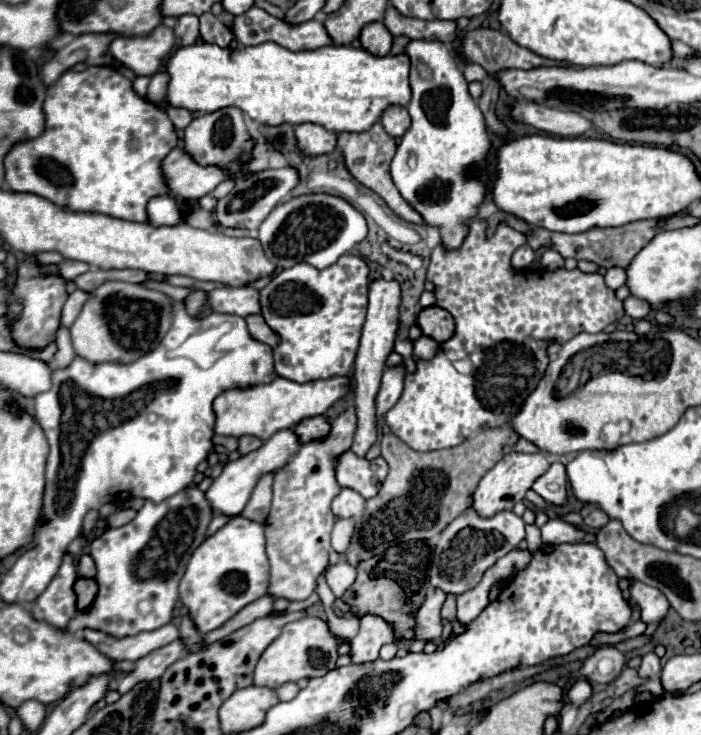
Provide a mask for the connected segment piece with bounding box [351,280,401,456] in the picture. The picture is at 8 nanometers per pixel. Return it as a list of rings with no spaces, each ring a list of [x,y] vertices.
[[[375,280],[369,286],[369,308],[367,308],[367,320],[363,324],[361,344],[353,368],[353,394],[355,394],[355,416],[357,416],[357,428],[353,436],[351,450],[357,456],[365,456],[371,444],[377,440],[377,392],[381,386],[381,376],[385,370],[385,360],[393,352],[395,336],[399,330],[399,302],[401,302],[401,290],[395,280]]]

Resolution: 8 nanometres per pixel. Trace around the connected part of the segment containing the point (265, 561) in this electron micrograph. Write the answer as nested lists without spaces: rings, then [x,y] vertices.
[[[235,516],[193,552],[187,572],[179,582],[179,598],[197,630],[207,634],[221,628],[247,604],[265,596],[267,588],[269,558],[265,554],[263,524]]]

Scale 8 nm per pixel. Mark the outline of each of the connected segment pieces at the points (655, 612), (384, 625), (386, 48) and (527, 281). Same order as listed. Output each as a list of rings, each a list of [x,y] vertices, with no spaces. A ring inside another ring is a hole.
[[[619,580],[619,586],[623,590],[623,596],[629,600],[629,604],[637,604],[641,608],[641,620],[651,624],[651,622],[659,622],[663,620],[663,616],[669,610],[669,602],[665,598],[665,594],[659,588],[653,588],[649,584],[643,584],[639,580],[635,580],[631,586],[627,580]]]
[[[365,614],[361,616],[361,626],[357,636],[351,640],[351,662],[353,664],[365,664],[379,658],[379,650],[383,644],[397,644],[397,646],[409,646],[413,640],[405,640],[395,636],[393,624],[387,620],[381,620],[381,616]]]
[[[373,22],[373,24],[367,24],[363,30],[361,30],[361,36],[359,36],[363,48],[367,52],[371,52],[373,56],[387,56],[391,52],[391,46],[393,46],[393,36],[391,32],[383,26],[383,22]]]
[[[473,218],[471,220],[471,224],[469,224],[469,232],[467,232],[467,236],[465,236],[465,240],[463,240],[463,244],[459,246],[459,248],[455,248],[455,250],[449,250],[449,248],[445,248],[443,244],[439,244],[433,252],[431,252],[431,264],[429,264],[429,270],[427,270],[427,280],[431,280],[433,284],[435,284],[435,288],[437,288],[437,306],[441,306],[441,308],[445,308],[453,318],[455,318],[455,330],[457,330],[457,334],[451,338],[451,340],[447,340],[445,344],[441,344],[439,346],[439,352],[437,352],[437,356],[433,358],[433,360],[419,360],[417,362],[417,372],[415,374],[407,374],[407,378],[405,378],[405,390],[403,390],[403,394],[401,394],[401,398],[399,398],[399,402],[385,414],[385,420],[387,420],[387,424],[389,424],[389,428],[391,428],[391,432],[397,436],[397,438],[401,438],[409,448],[413,448],[413,450],[421,450],[421,452],[431,452],[431,450],[441,450],[441,448],[453,448],[453,446],[457,446],[457,444],[461,444],[469,434],[473,434],[475,430],[479,430],[479,428],[495,428],[495,426],[503,426],[503,424],[507,424],[509,420],[511,420],[511,416],[515,416],[517,412],[519,412],[519,408],[521,408],[521,404],[523,404],[523,400],[529,396],[529,392],[533,392],[533,388],[539,384],[539,380],[541,380],[541,376],[545,374],[545,368],[547,368],[547,364],[549,364],[549,358],[547,358],[547,346],[549,346],[549,342],[567,342],[567,340],[571,340],[573,336],[577,336],[577,334],[581,334],[581,332],[601,332],[607,324],[611,324],[611,322],[617,322],[619,318],[623,318],[623,302],[615,296],[615,290],[611,290],[607,284],[605,284],[605,280],[603,280],[603,276],[601,274],[583,274],[581,270],[555,270],[555,272],[549,272],[549,270],[531,270],[531,272],[517,272],[513,266],[511,266],[511,256],[513,256],[513,252],[515,252],[515,248],[517,246],[521,246],[525,242],[525,234],[521,234],[521,232],[515,232],[515,230],[511,230],[509,226],[505,226],[505,224],[499,224],[499,228],[497,228],[497,232],[495,232],[495,236],[493,238],[485,238],[485,220],[481,220],[481,218]],[[457,360],[469,360],[471,364],[473,364],[473,368],[475,368],[475,372],[471,372],[471,374],[461,374],[457,368],[455,368],[455,362]]]

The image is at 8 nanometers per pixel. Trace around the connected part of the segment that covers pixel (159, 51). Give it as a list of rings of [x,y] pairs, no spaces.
[[[165,24],[157,26],[147,38],[117,36],[109,44],[109,54],[139,76],[153,76],[161,68],[161,60],[175,44],[175,34]]]

